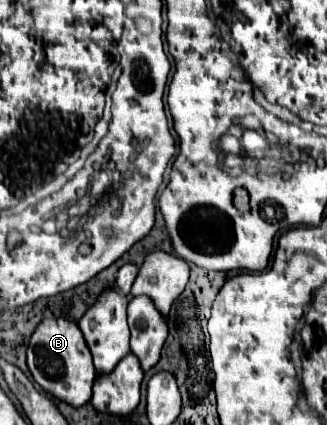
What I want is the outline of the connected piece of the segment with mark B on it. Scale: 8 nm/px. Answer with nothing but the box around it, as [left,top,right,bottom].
[28,319,94,407]

